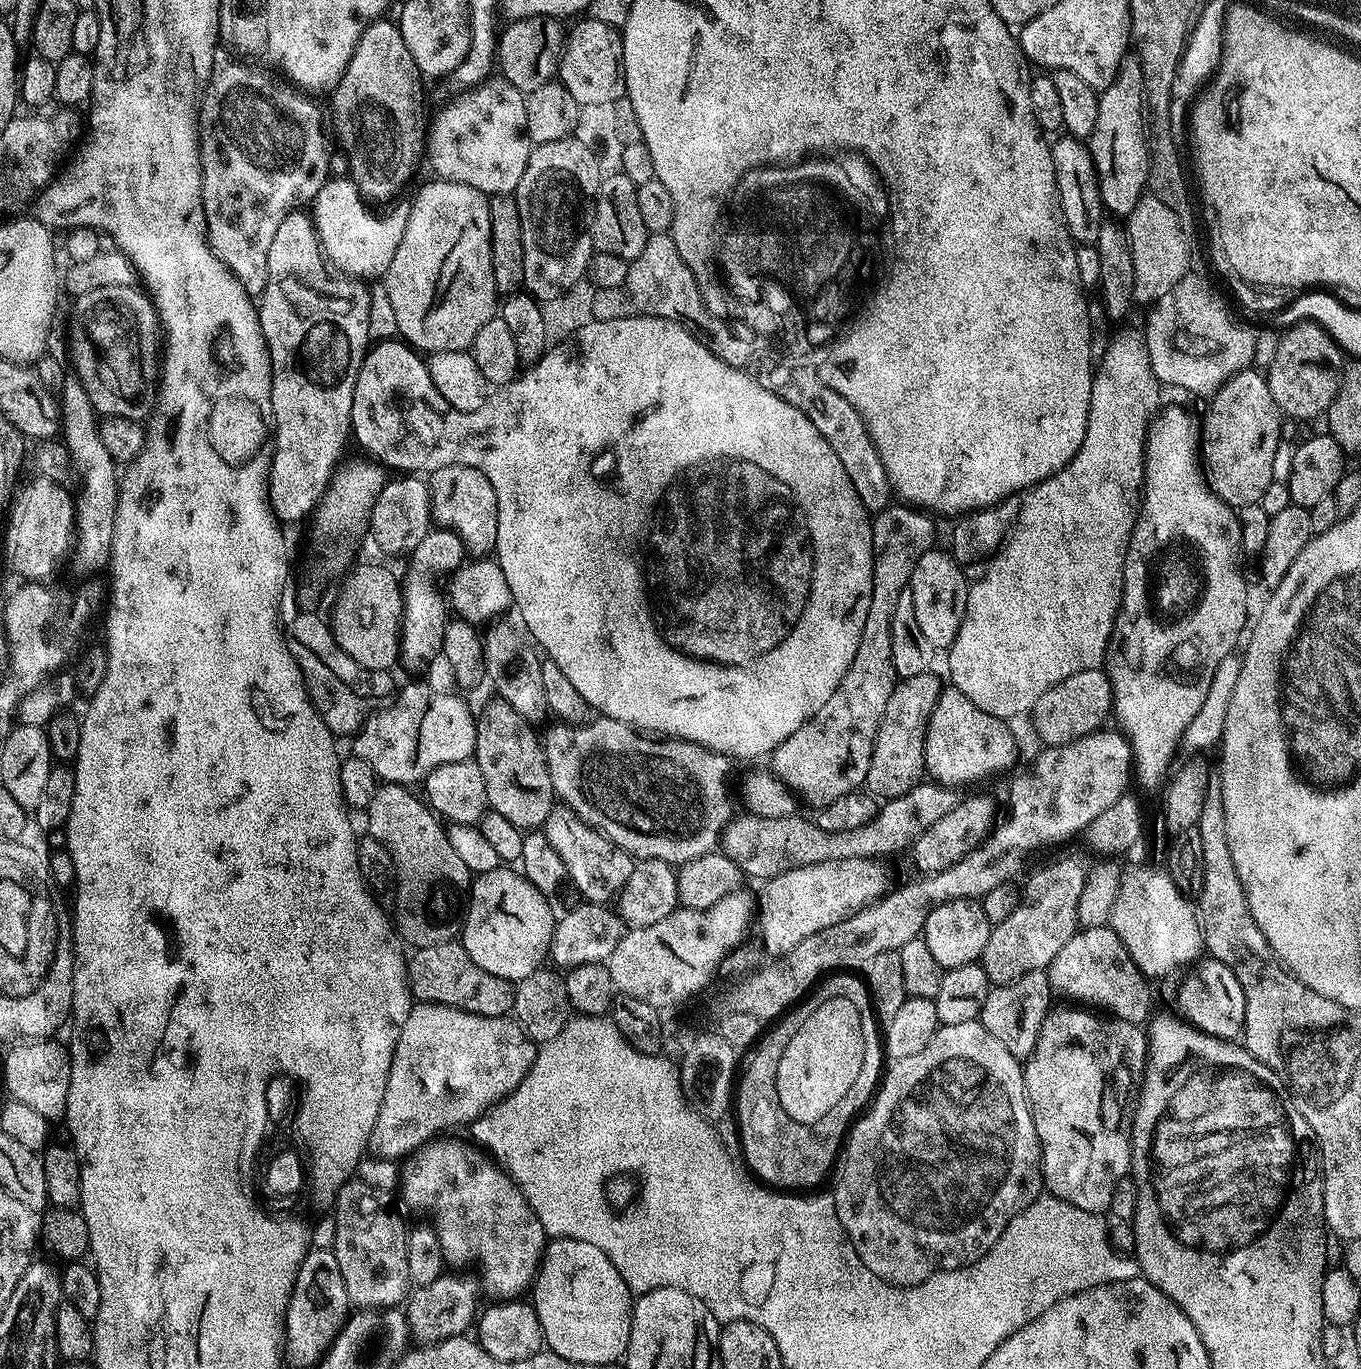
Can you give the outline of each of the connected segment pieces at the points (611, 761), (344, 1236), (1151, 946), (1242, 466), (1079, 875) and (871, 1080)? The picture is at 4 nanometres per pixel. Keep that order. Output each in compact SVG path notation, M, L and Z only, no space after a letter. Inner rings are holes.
M597 715L581 724L552 722L544 734L542 732L542 749L555 799L563 807L569 808L582 822L586 822L591 828L601 832L610 843L626 850L636 860L661 860L667 864L679 866L696 858L702 858L707 852L717 851L725 829L733 823L732 792L728 789L728 775L732 772L733 761L723 756L721 752L715 752L701 744L679 738L657 738L655 735L645 734L633 728L631 724L623 724L621 720L612 720L608 716Z
M353 1178L347 1180L338 1190L334 1205L336 1229L332 1253L338 1258L338 1270L342 1270L342 1282L346 1282L346 1294L349 1305L357 1309L394 1308L403 1305L410 1295L410 1265L406 1262L406 1246L408 1245L409 1225L404 1225L402 1217L396 1213L392 1205L393 1193L386 1188L370 1186L366 1181Z
M1136 864L1121 871L1110 927L1117 932L1130 958L1145 977L1164 976L1175 968L1183 969L1201 959L1202 953L1197 950L1194 940L1200 926L1190 926L1190 922L1195 920L1193 901L1180 892L1178 886L1174 886L1170 874L1163 867Z
M1259 371L1234 374L1216 395L1207 401L1204 432L1198 436L1203 480L1209 491L1233 510L1258 504L1266 486L1277 475L1276 451L1280 448L1280 407L1268 389L1268 381Z
M1064 852L1053 860L1045 862L1028 876L1024 888L1019 889L1019 900L1006 922L995 925L990 934L990 942L986 942L986 950L982 950L979 965L986 970L989 985L1009 984L1031 972L1043 972L1054 956L1066 942L1078 931L1078 900L1082 898L1082 888L1086 886L1090 860L1080 852Z
M836 974L831 978L825 979L823 983L815 989L814 996L817 1001L829 1000L835 996L849 995L852 997L854 1006L860 1008L860 1017L862 1018L862 1042L864 1043L864 1057L862 1058L862 1070L858 1070L858 1078L854 1078L854 1086L842 1098L842 1102L838 1106L834 1106L834 1110L830 1110L830 1114L826 1114L818 1122L813 1124L803 1124L802 1122L794 1122L790 1118L790 1114L786 1114L786 1110L782 1110L782 1106L778 1102L778 1086L776 1085L776 1065L775 1061L779 1060L780 1055L786 1050L786 1046L792 1037L794 1026L801 1024L806 1015L805 1009L800 1006L793 1007L784 1013L779 1020L771 1025L772 1028L763 1033L755 1045L747 1049L745 1058L742 1060L742 1071L738 1076L738 1083L734 1088L734 1116L736 1112L736 1120L740 1123L740 1144L744 1147L744 1160L747 1171L751 1173L757 1181L763 1182L765 1185L771 1186L776 1190L812 1190L820 1184L824 1179L829 1179L830 1173L835 1169L838 1163L838 1157L844 1147L844 1141L854 1123L854 1121L871 1105L881 1083L882 1073L886 1068L886 1053L882 1043L882 1032L878 1025L878 1017L872 1011L872 1002L868 998L868 986L863 979L856 980L852 974Z

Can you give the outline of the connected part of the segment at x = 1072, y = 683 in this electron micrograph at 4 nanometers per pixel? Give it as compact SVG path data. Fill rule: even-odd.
M1098 667L1094 670L1082 670L1078 674L1070 674L1070 678L1058 682L1058 686L1054 686L1046 694L1042 694L1042 698L1035 701L1030 709L1032 724L1036 727L1037 734L1040 735L1041 745L1049 748L1066 746L1078 738L1086 738L1090 734L1101 731L1107 725L1104 723L1107 722L1108 716L1110 720L1114 712L1112 707L1112 691L1113 684L1107 671L1103 667Z

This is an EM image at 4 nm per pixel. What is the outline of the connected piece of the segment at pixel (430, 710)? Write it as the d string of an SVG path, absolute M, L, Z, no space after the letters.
M408 684L387 708L372 713L351 737L351 755L362 758L381 781L416 786L446 762L473 759L477 717L463 699L439 692L428 684Z

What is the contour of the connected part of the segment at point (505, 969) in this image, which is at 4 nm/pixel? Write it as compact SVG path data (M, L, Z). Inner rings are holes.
M501 866L489 873L477 875L470 885L471 892L472 897L467 897L466 911L462 916L462 943L466 954L470 954L470 958L474 958L474 962L486 970L486 974L494 974L513 982L519 982L539 970L549 959L548 947L557 922L557 917L552 916L552 908L548 905L549 897L539 892L512 866Z

